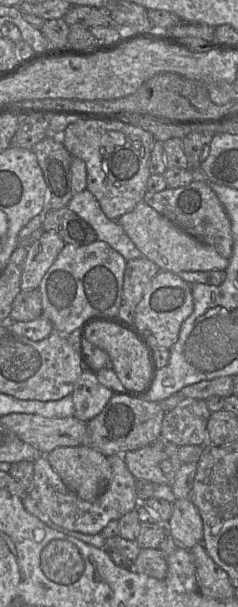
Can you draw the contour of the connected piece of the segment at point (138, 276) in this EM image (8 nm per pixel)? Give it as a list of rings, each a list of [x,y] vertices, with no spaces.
[[[146,257],[127,261],[118,320],[127,325],[135,326],[133,322],[136,306],[140,302],[147,285],[159,272],[160,268]]]

